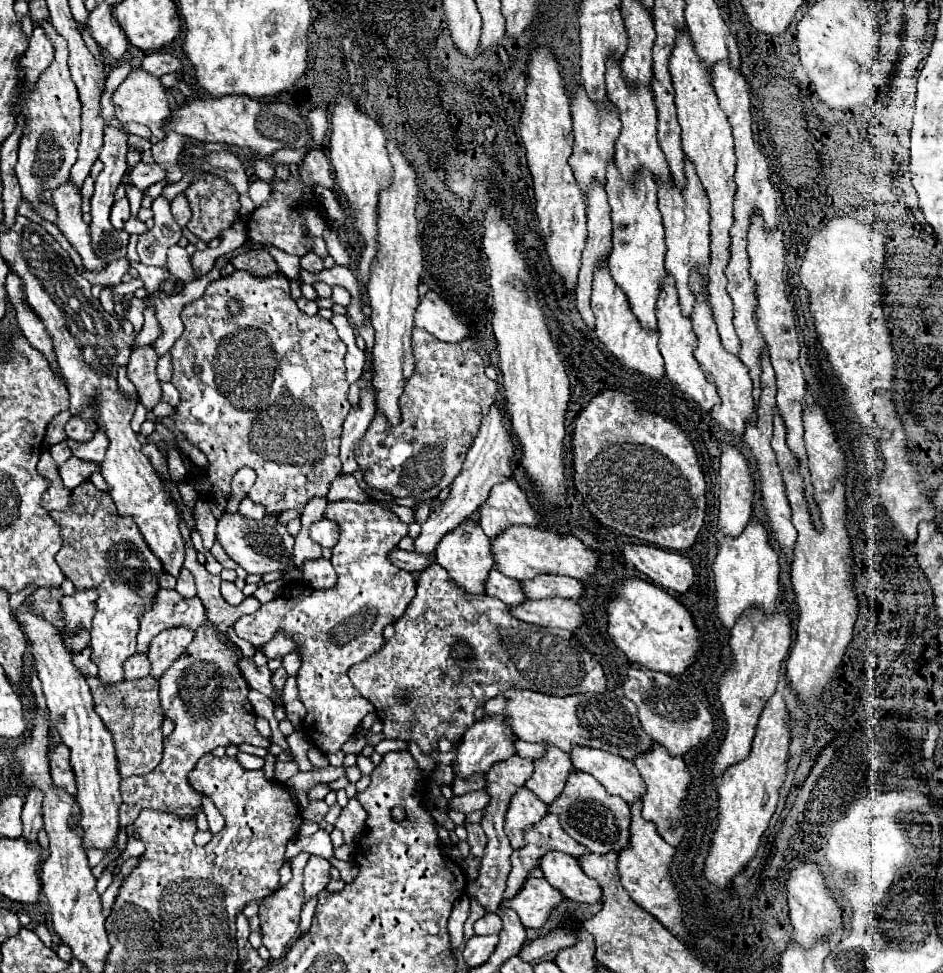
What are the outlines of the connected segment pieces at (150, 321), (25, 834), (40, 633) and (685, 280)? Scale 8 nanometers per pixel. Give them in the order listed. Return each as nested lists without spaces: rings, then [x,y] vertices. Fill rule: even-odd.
[[[150,307],[143,312],[144,324],[137,334],[135,348],[154,342],[160,335],[161,329],[154,315],[154,308]]]
[[[30,789],[24,809],[22,809],[22,839],[26,839],[28,843],[32,841],[34,845],[38,843],[36,835],[42,829],[42,793],[38,793],[36,789]]]
[[[26,599],[16,611],[16,621],[20,621],[28,641],[32,643],[32,655],[36,659],[38,679],[42,681],[42,691],[50,711],[50,723],[58,731],[62,743],[70,749],[70,765],[76,775],[76,801],[82,807],[80,817],[72,819],[72,825],[84,829],[84,847],[86,849],[108,849],[118,835],[118,807],[120,799],[120,775],[116,769],[116,751],[110,737],[110,731],[102,725],[98,713],[94,711],[92,695],[86,679],[74,671],[72,655],[64,649],[62,639],[56,635],[56,627],[46,619],[30,611],[30,599]]]
[[[686,161],[686,177],[688,177],[688,185],[684,191],[680,191],[676,185],[658,185],[658,201],[660,201],[664,231],[666,231],[664,241],[666,241],[666,249],[668,249],[664,267],[676,281],[676,291],[678,291],[678,299],[680,299],[684,317],[692,317],[694,301],[698,301],[698,299],[690,289],[690,275],[698,273],[704,279],[704,287],[708,285],[708,269],[710,269],[708,223],[710,223],[710,215],[708,215],[706,193],[694,173],[694,167],[690,167],[690,161]]]

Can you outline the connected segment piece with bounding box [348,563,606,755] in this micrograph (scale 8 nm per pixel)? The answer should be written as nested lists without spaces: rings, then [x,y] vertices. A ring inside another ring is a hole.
[[[432,563],[430,567],[426,567],[422,573],[420,573],[420,579],[418,579],[418,585],[416,585],[416,597],[412,599],[412,603],[408,605],[408,609],[404,611],[404,615],[394,623],[394,637],[390,641],[386,641],[382,653],[378,655],[372,655],[366,661],[358,663],[358,665],[352,665],[350,671],[348,671],[348,677],[350,681],[354,683],[354,687],[368,699],[372,701],[372,705],[376,707],[376,717],[380,719],[380,723],[384,725],[382,733],[386,739],[402,739],[406,743],[416,743],[422,753],[426,755],[434,755],[438,753],[438,741],[444,737],[448,739],[452,745],[456,745],[464,731],[468,727],[472,727],[476,723],[474,719],[474,711],[486,703],[490,697],[496,697],[502,689],[508,689],[508,687],[520,687],[520,689],[534,689],[534,691],[540,691],[540,693],[550,693],[550,695],[560,695],[560,697],[566,697],[566,695],[574,695],[574,693],[600,693],[606,689],[606,679],[604,679],[604,671],[600,667],[600,663],[584,649],[578,645],[578,641],[574,639],[574,635],[570,631],[564,631],[564,629],[546,629],[546,627],[538,627],[538,625],[530,625],[530,623],[524,623],[524,621],[518,621],[516,617],[512,617],[510,613],[506,613],[506,605],[486,593],[482,595],[472,595],[468,591],[462,591],[462,587],[454,585],[454,581],[450,579],[450,575],[446,573],[446,569],[442,569],[438,563]],[[458,643],[464,643],[464,645],[470,645],[470,657],[454,657],[452,655],[452,649],[454,645]],[[400,691],[406,691],[410,695],[410,703],[402,703],[398,699]]]

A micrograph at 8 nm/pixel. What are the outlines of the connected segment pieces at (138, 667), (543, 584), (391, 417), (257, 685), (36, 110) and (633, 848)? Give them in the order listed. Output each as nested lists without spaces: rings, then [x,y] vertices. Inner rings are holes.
[[[134,653],[126,663],[124,663],[124,679],[126,681],[136,681],[146,677],[150,671],[150,663],[144,653]]]
[[[536,575],[534,579],[520,581],[522,591],[528,599],[542,599],[542,597],[566,597],[566,599],[580,599],[584,595],[582,583],[574,577],[566,575]]]
[[[388,141],[390,161],[394,165],[394,179],[392,187],[382,193],[382,209],[380,209],[380,237],[378,243],[382,245],[382,253],[386,253],[386,261],[374,269],[374,277],[370,277],[370,323],[376,331],[374,343],[374,369],[372,369],[372,385],[376,389],[376,413],[384,415],[390,427],[400,423],[400,407],[398,397],[404,391],[408,377],[414,373],[414,353],[412,353],[412,315],[418,307],[418,281],[422,273],[422,249],[416,239],[418,223],[414,217],[416,207],[416,173],[412,171],[410,163],[404,159],[396,141]]]
[[[240,655],[236,663],[238,663],[242,675],[246,677],[246,681],[248,681],[248,685],[252,689],[258,689],[266,697],[272,697],[272,683],[270,683],[272,673],[268,671],[268,667],[256,667],[254,659],[252,657],[244,657],[244,655]]]
[[[48,19],[36,23],[46,25],[46,33],[50,33],[50,39],[54,41],[56,53],[50,67],[38,77],[34,89],[30,91],[30,97],[26,97],[26,133],[20,139],[18,145],[18,163],[14,167],[22,199],[32,205],[32,209],[44,219],[54,223],[56,221],[56,209],[52,203],[52,191],[68,181],[70,169],[78,157],[78,129],[80,129],[80,101],[78,91],[74,89],[70,69],[68,69],[68,49],[66,41],[54,33],[54,27]]]
[[[634,801],[630,805],[630,815],[632,815],[632,823],[630,823],[628,847],[618,851],[618,873],[620,873],[622,887],[642,909],[652,913],[664,927],[668,927],[670,933],[674,933],[684,941],[690,941],[686,929],[682,927],[682,907],[678,903],[678,893],[668,877],[668,865],[672,861],[674,847],[660,837],[652,821],[646,821],[642,817],[640,801]]]

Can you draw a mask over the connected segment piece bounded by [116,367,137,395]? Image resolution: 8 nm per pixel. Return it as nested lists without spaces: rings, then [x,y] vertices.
[[[119,367],[117,371],[117,385],[121,392],[127,395],[136,395],[137,391],[126,375],[126,367]]]

